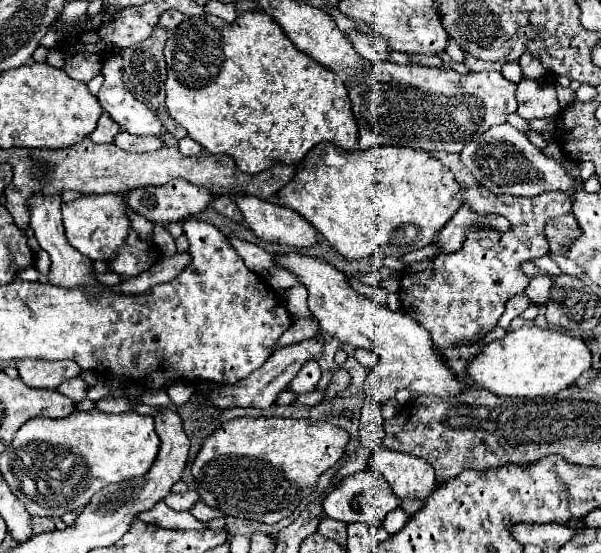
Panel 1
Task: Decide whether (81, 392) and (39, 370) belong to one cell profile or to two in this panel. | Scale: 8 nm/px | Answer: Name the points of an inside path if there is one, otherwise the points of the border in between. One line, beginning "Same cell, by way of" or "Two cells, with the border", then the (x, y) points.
Two cells, with the border (56, 390), (56, 388), (59, 385), (62, 385), (65, 381), (73, 379), (73, 377), (79, 376)

